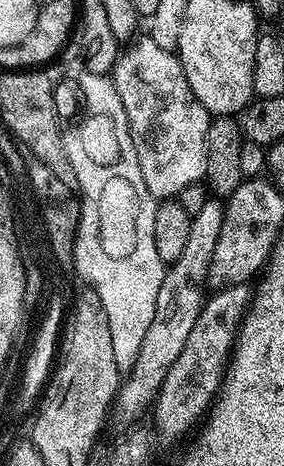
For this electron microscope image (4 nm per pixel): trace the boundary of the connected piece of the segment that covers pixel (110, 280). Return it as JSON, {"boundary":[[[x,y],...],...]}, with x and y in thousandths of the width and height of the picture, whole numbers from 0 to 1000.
{"boundary":[[[299,150],[278,161],[275,187],[289,193],[285,210],[306,247],[292,245],[289,264],[264,262],[264,273],[236,279],[218,300],[218,318],[232,322],[239,345],[254,345],[254,363],[268,371],[289,440],[275,506],[261,513],[261,582],[271,597],[278,590],[303,605],[292,609],[342,624],[366,672],[380,672],[380,706],[394,706],[394,760],[408,766],[419,798],[440,800],[472,781],[479,758],[507,732],[507,715],[521,715],[521,697],[535,697],[535,672],[549,672],[549,629],[563,629],[563,603],[577,603],[585,592],[588,567],[570,564],[563,543],[549,543],[542,506],[556,436],[507,397],[507,371],[493,371],[479,311],[465,311],[437,217],[423,217],[423,200],[408,200],[398,167]]]}

